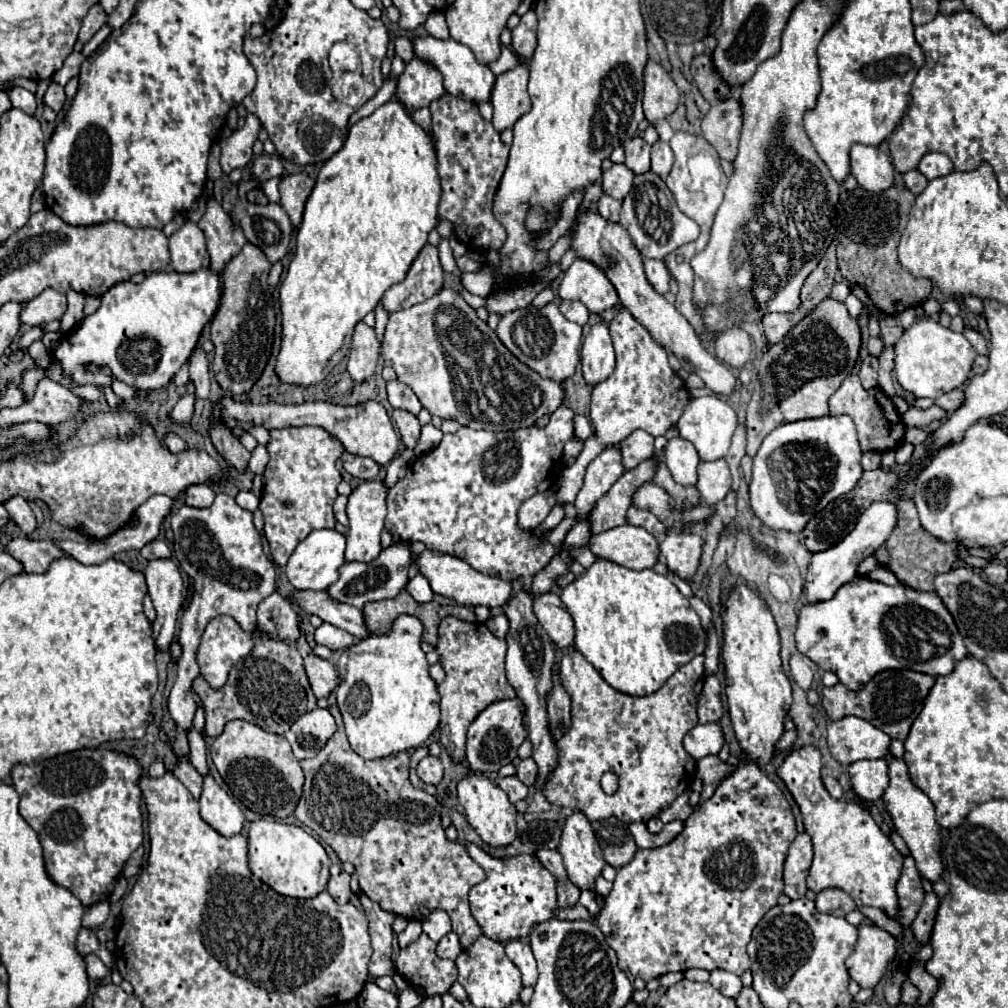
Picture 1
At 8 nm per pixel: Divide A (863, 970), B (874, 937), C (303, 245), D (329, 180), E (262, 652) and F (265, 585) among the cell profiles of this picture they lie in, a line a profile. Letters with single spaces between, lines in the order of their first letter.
A B
C D
E
F

